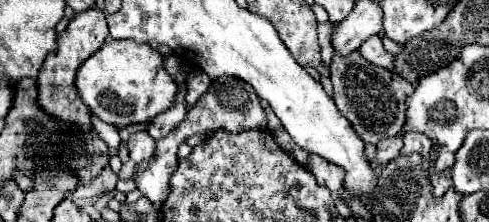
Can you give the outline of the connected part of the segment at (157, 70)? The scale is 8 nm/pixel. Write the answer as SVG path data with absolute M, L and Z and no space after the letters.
M107 39L105 45L79 67L75 83L91 113L115 127L149 123L159 113L167 111L177 95L177 85L165 71L165 59L161 53L147 43L141 45L131 39Z

